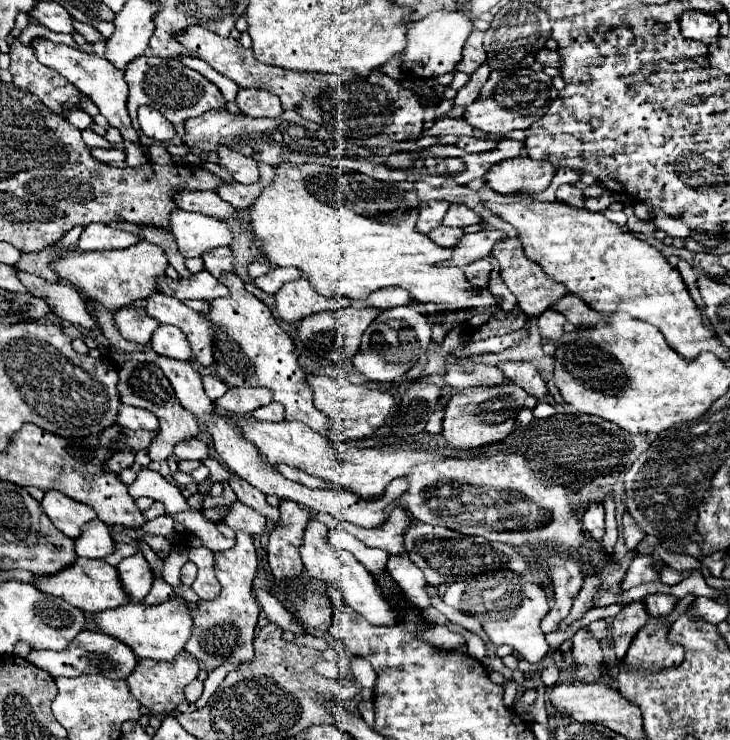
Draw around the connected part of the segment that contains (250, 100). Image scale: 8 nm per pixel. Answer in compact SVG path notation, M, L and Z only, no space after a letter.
M239 89L237 93L237 105L241 113L249 117L273 117L279 119L283 113L279 97L265 89Z

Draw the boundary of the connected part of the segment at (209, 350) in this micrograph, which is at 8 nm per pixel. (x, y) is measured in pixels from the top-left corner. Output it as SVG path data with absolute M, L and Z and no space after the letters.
M153 293L147 297L145 311L149 317L163 325L175 325L179 327L193 351L193 363L199 369L207 369L213 365L213 333L215 325L205 319L203 313L197 313L189 307L185 307L179 299L163 295L163 293Z

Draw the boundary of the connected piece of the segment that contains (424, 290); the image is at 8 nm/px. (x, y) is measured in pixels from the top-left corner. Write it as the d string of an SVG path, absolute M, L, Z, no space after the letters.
M311 163L277 165L273 183L247 211L251 233L261 241L261 255L271 265L303 271L321 295L341 293L349 299L367 299L377 289L401 287L413 295L415 303L451 305L467 315L497 311L489 289L473 291L461 269L435 265L443 257L451 257L451 249L443 249L415 231L419 207L409 197L417 195L399 189L389 193L381 181L361 173L335 175L333 169Z

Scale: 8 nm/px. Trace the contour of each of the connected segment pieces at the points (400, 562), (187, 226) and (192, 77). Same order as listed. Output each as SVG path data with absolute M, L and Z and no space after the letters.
M407 551L399 555L391 555L387 561L387 571L411 605L419 609L431 607L431 595L427 593L425 575L415 563L411 563Z
M183 209L171 211L169 229L185 257L199 257L205 251L229 245L233 239L229 227L223 221Z
M143 55L139 59L133 59L127 69L125 69L125 81L129 85L129 115L133 121L135 131L141 137L141 145L143 147L151 147L157 141L149 139L147 135L141 133L139 123L137 123L137 109L139 105L149 105L153 109L157 109L163 117L167 117L167 121L175 127L175 137L169 143L173 145L181 145L181 137L183 137L183 119L191 119L197 115L203 115L209 109L223 109L225 107L225 99L221 95L221 91L207 81L201 73L185 67L183 63L175 61L175 59L161 59L161 57L153 57L153 55Z

